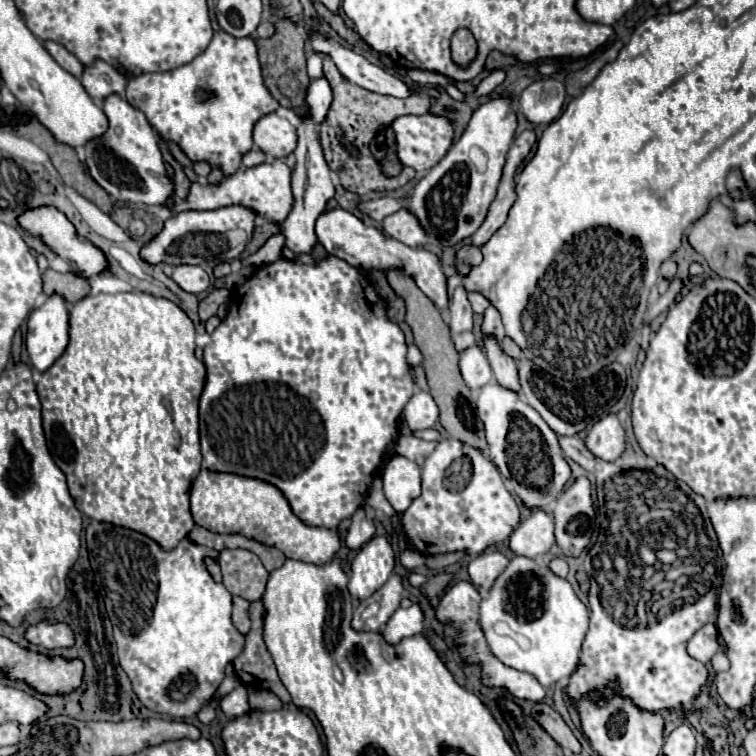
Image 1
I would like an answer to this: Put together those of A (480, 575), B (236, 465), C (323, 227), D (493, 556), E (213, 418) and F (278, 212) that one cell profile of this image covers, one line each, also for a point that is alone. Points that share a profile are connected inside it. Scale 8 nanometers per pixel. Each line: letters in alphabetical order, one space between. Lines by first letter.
A D
B E
C
F

